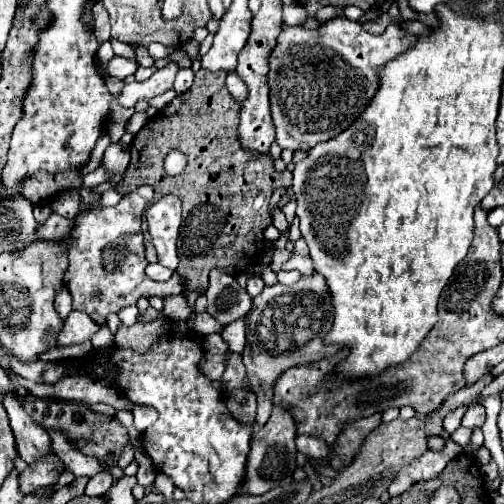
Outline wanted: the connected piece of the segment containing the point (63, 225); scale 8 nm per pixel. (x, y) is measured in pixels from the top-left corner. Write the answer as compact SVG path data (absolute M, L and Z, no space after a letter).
M50 213L50 217L44 223L36 223L36 235L40 239L62 239L70 231L72 231L72 221L58 213Z

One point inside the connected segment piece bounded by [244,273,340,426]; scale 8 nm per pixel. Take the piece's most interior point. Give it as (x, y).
(285, 327)

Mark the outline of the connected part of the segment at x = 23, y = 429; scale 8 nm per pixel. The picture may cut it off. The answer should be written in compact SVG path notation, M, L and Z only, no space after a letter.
M8 389L4 393L2 405L6 407L10 427L16 437L16 451L26 463L36 463L46 453L52 453L48 431L40 429L40 425L36 425L28 417L28 413L24 413L22 399L18 397L18 393L14 389Z

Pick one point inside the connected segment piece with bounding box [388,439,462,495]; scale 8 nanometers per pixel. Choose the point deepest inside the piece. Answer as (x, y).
(431, 464)

